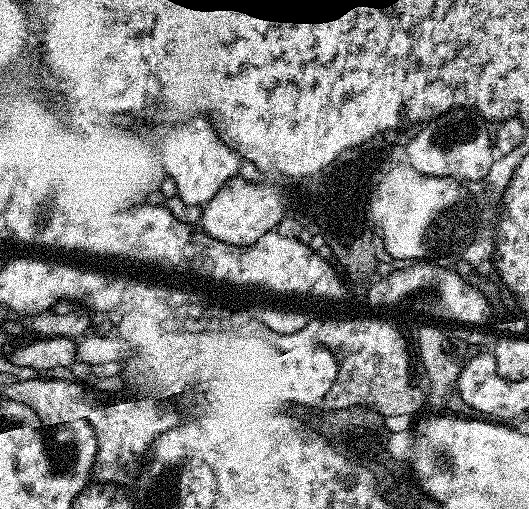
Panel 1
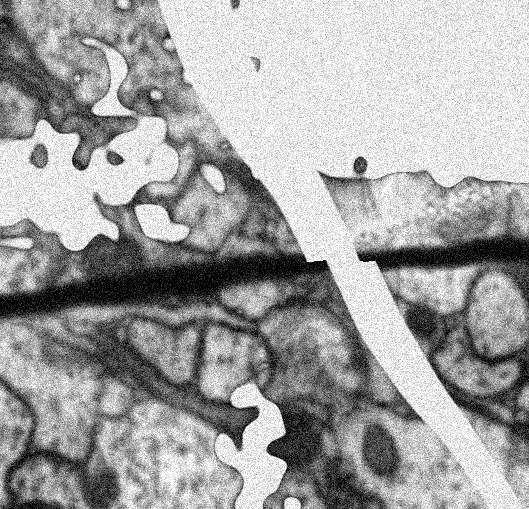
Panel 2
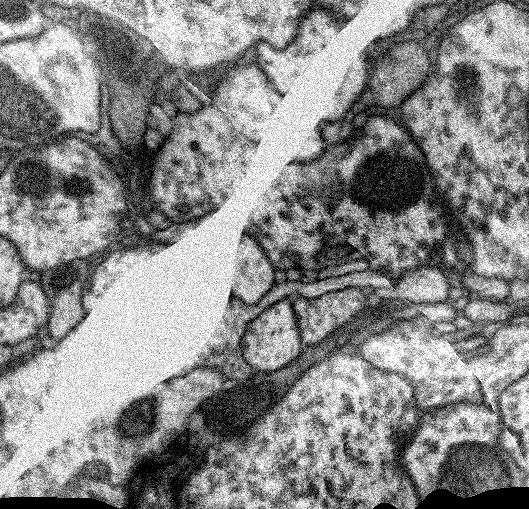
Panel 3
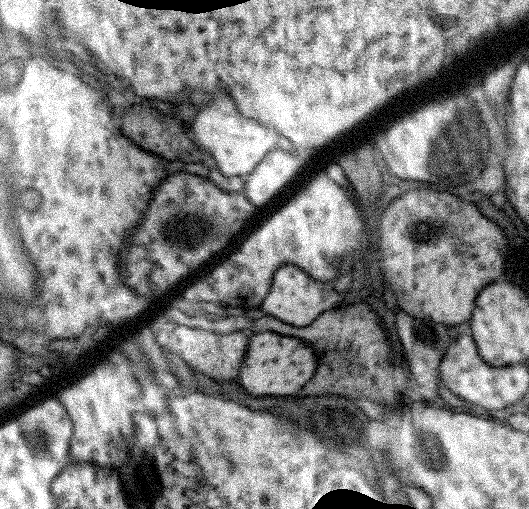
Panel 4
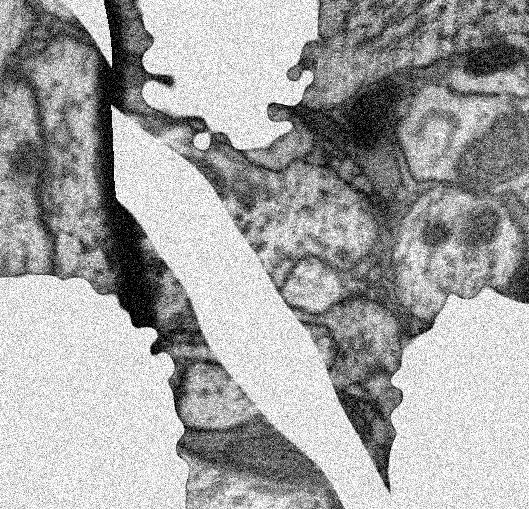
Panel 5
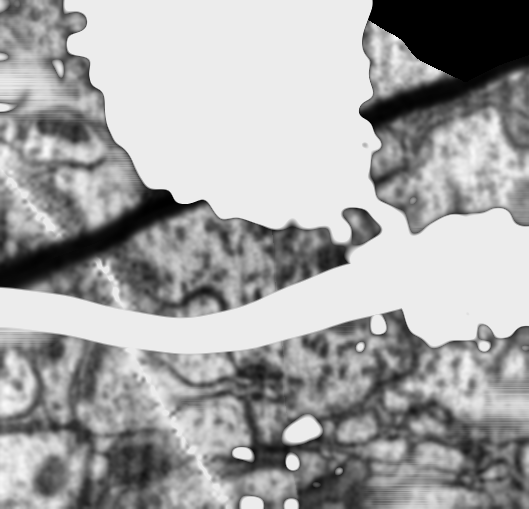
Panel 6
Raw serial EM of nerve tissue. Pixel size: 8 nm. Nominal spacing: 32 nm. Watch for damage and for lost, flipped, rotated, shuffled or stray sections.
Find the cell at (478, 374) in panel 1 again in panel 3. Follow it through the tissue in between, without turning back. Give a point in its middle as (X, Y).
(29, 310)

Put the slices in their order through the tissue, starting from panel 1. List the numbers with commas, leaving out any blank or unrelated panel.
1, 6, 4, 2, 5, 3

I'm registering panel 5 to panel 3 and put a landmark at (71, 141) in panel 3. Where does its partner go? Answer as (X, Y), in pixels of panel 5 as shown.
(442, 189)

